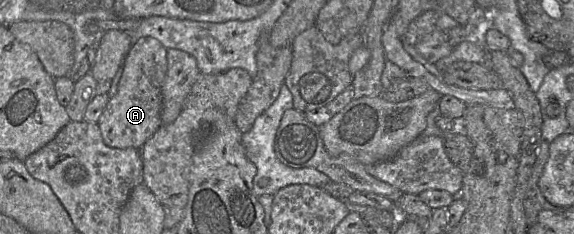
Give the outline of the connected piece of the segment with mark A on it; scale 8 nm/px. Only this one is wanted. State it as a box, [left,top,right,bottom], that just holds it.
[98,36,167,149]

